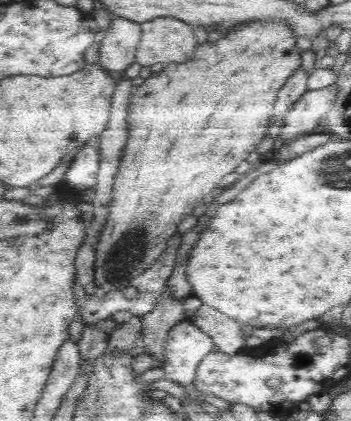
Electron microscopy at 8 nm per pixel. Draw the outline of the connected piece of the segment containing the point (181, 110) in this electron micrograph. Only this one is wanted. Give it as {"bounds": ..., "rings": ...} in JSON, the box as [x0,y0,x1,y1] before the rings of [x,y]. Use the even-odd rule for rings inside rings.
{"bounds":[95,18,302,291],"rings":[[[282,18],[282,20],[246,19],[245,21],[240,21],[240,24],[234,24],[216,42],[197,43],[194,47],[194,54],[183,61],[170,61],[164,63],[164,68],[160,72],[145,73],[143,83],[136,87],[132,95],[132,106],[130,106],[130,116],[128,118],[132,120],[130,124],[134,124],[134,126],[130,130],[130,142],[126,146],[126,156],[124,156],[124,162],[122,162],[122,168],[120,168],[120,174],[116,176],[116,194],[114,194],[114,202],[110,206],[112,214],[110,214],[101,242],[95,246],[95,276],[96,284],[99,286],[100,291],[125,288],[130,280],[141,276],[161,258],[161,255],[168,249],[169,243],[177,235],[180,222],[186,220],[188,216],[192,216],[192,210],[202,204],[202,198],[206,194],[210,194],[214,188],[218,188],[218,182],[224,176],[232,174],[242,162],[246,162],[248,155],[256,152],[258,144],[262,144],[262,140],[268,136],[268,128],[272,126],[272,116],[275,115],[274,106],[278,98],[278,92],[301,68],[302,49],[298,46],[298,36],[296,36],[292,24],[286,18]]]}

